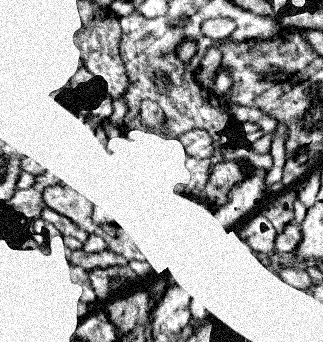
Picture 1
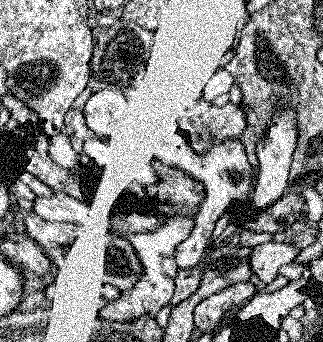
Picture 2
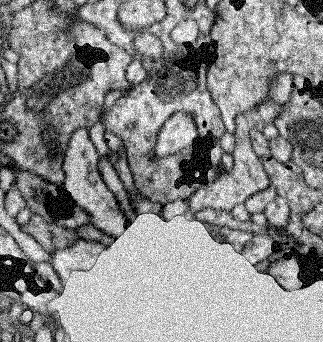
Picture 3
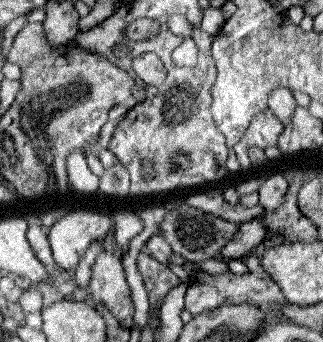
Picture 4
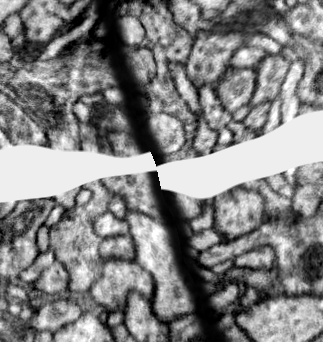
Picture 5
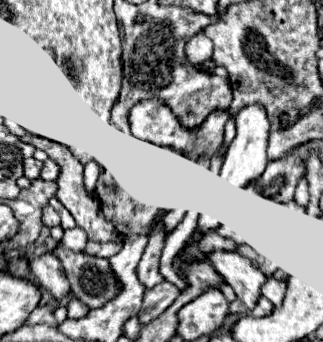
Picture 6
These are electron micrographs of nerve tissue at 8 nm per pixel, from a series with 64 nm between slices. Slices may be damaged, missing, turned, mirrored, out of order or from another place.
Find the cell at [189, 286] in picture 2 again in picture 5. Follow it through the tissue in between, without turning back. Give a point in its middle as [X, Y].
[194, 336]

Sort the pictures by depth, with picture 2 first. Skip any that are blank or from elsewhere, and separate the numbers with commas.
2, 6, 3, 4, 1, 5

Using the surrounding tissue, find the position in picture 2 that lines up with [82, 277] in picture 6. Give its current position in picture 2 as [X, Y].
[112, 261]

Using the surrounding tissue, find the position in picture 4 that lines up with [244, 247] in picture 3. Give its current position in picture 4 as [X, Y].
[240, 235]

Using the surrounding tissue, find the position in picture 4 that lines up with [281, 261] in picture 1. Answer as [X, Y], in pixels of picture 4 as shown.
[45, 277]

